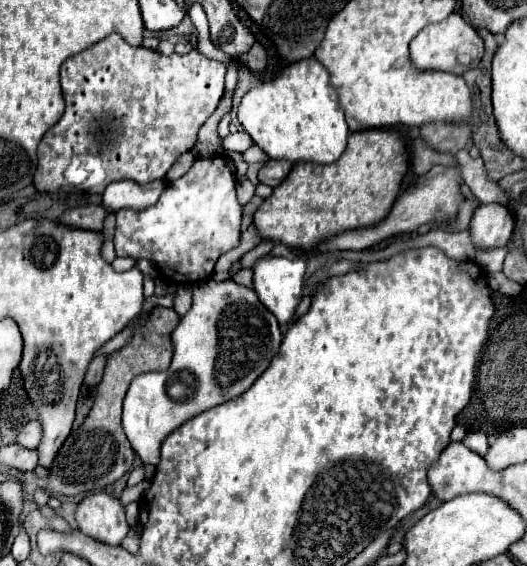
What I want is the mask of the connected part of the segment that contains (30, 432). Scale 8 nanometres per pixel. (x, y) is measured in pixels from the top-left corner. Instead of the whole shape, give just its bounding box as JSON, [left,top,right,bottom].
[17,420,41,448]

